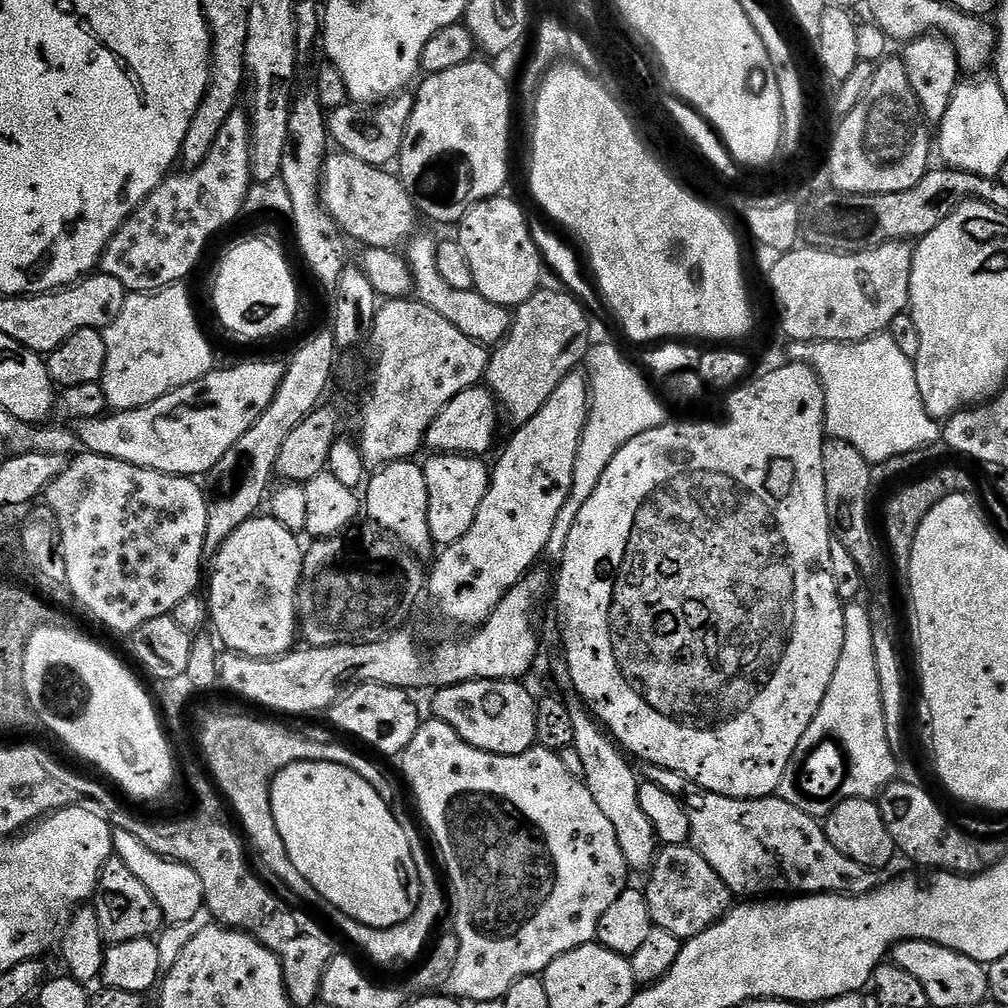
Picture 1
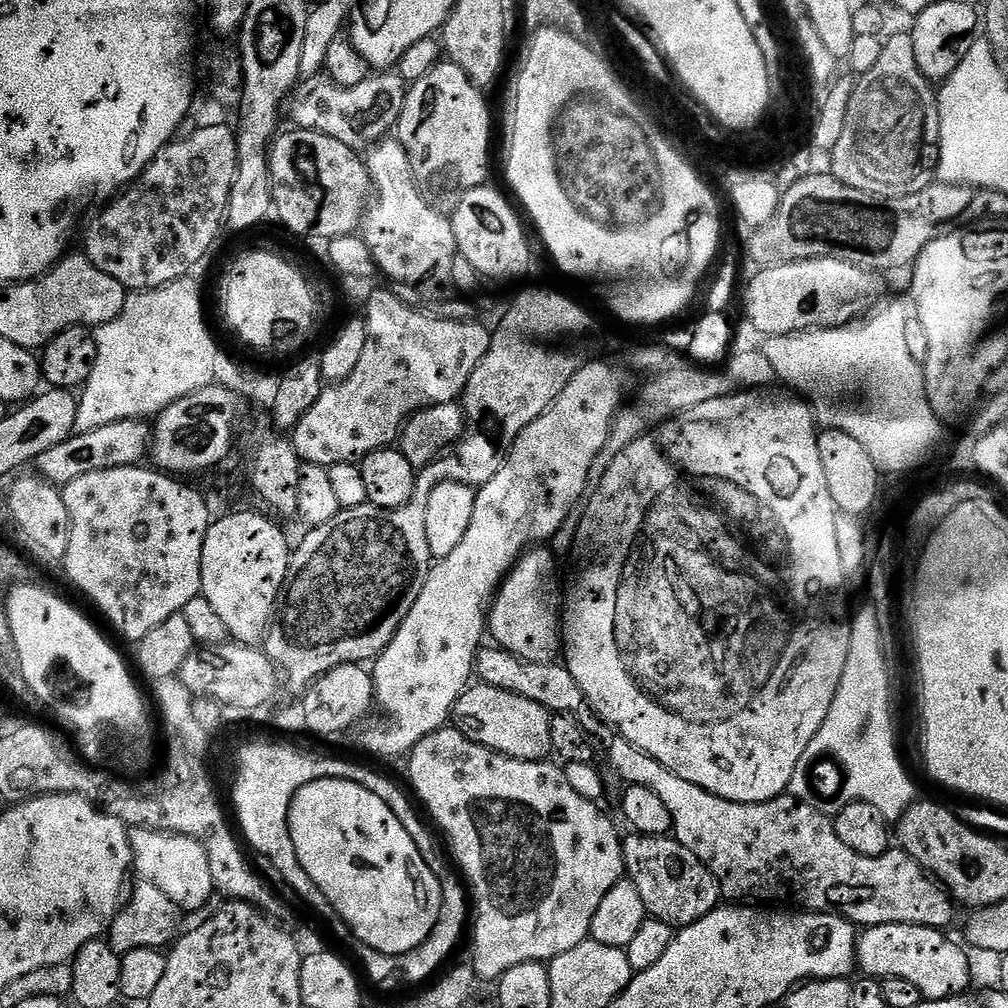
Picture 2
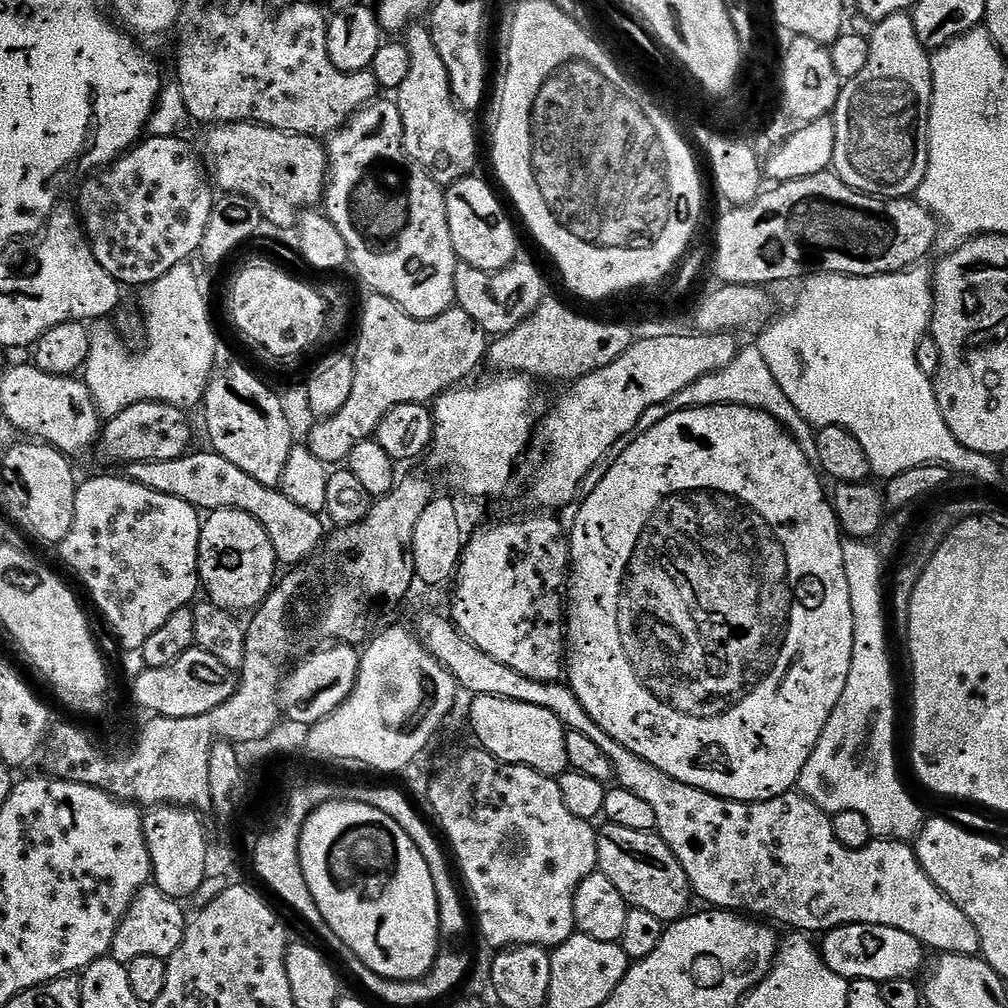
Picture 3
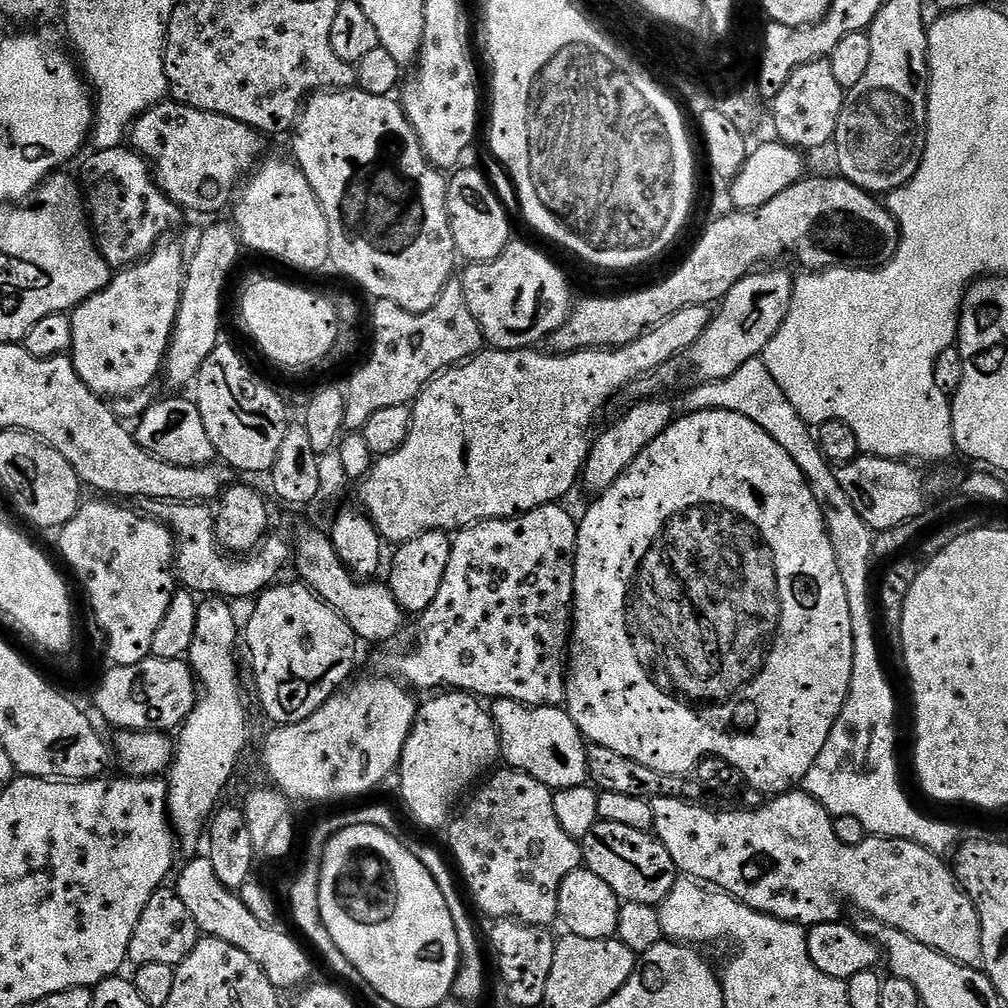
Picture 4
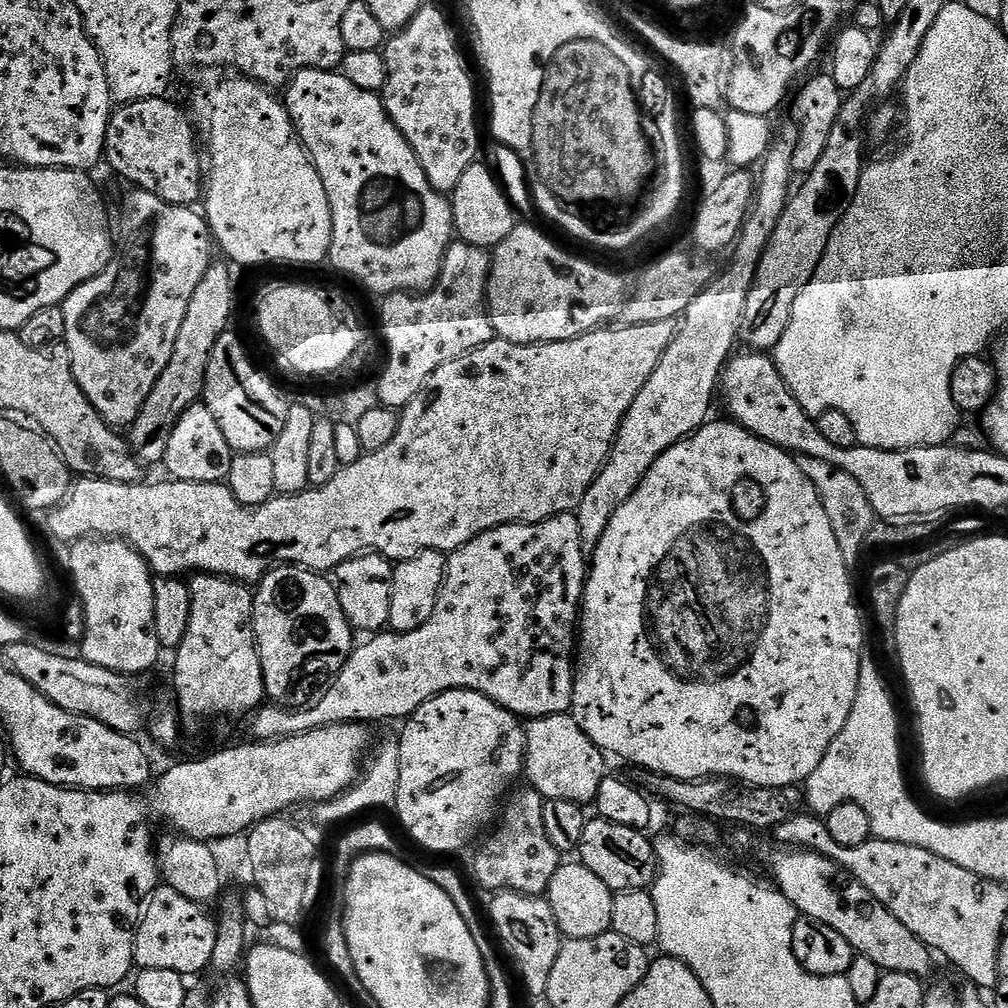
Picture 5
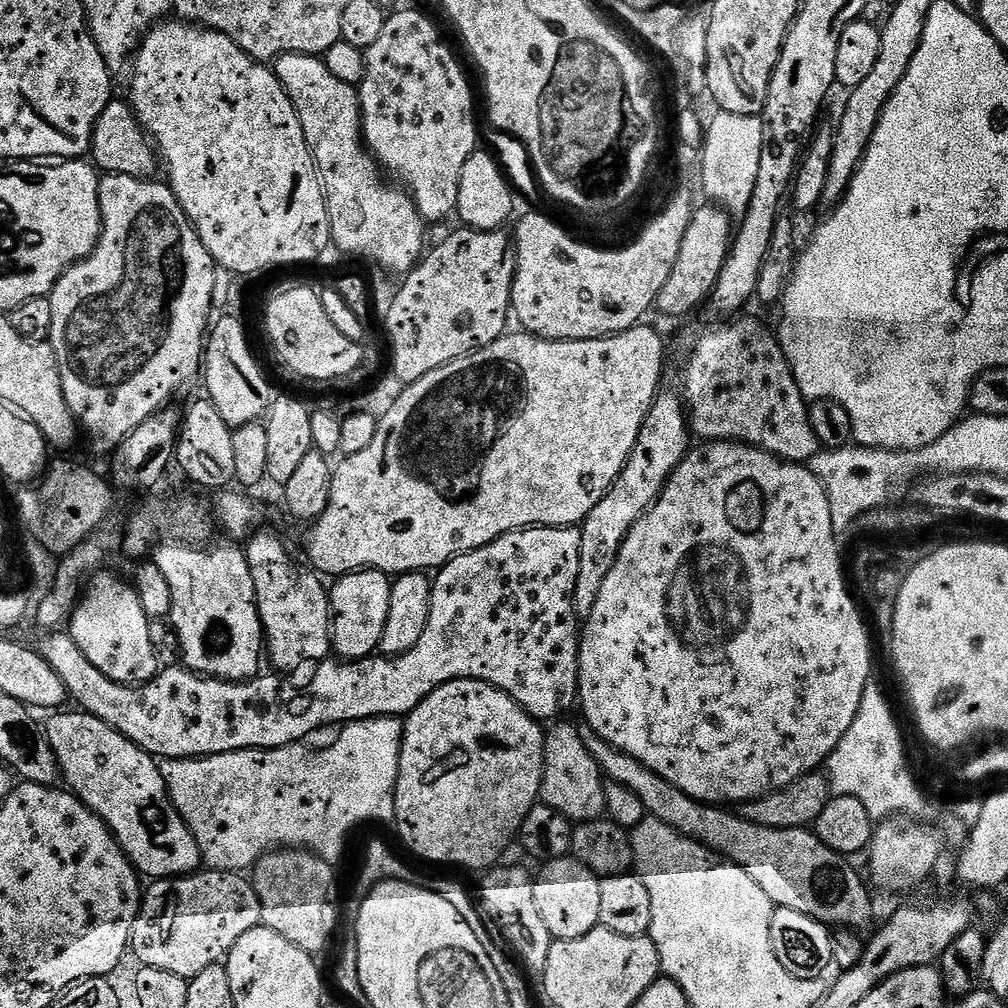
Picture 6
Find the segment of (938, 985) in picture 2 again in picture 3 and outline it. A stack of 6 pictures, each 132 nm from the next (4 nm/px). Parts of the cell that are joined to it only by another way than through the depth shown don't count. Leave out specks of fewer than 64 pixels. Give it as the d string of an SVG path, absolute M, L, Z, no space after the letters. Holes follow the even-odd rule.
M843 924L823 933L824 944L819 945L820 955L824 957L826 966L834 970L846 981L869 980L875 984L890 982L890 978L919 977L925 967L926 949L914 934L906 934L906 930L894 930L894 926L874 926L873 924Z

